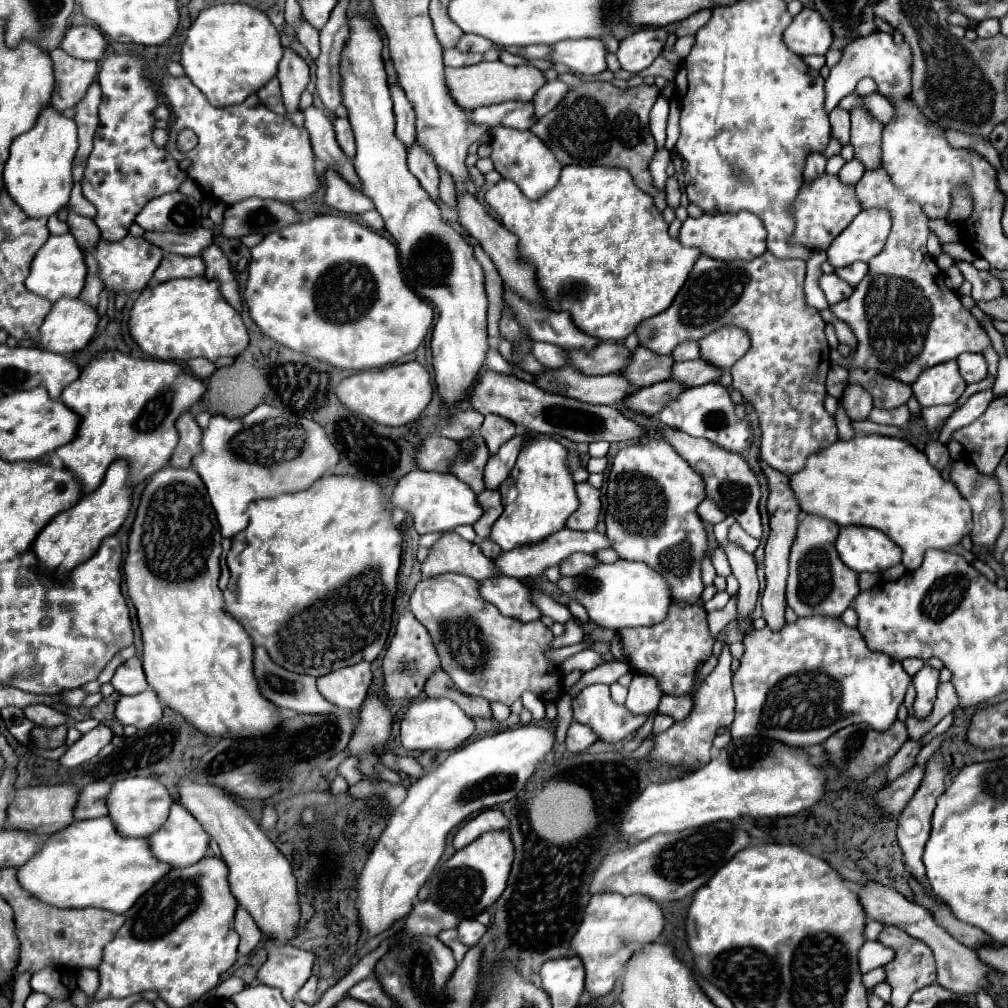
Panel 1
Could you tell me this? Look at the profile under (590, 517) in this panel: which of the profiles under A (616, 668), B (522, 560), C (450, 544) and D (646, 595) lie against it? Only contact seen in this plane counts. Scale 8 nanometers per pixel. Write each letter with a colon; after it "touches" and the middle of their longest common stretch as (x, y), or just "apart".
A: apart
B: touches (580, 530)
C: apart
D: apart

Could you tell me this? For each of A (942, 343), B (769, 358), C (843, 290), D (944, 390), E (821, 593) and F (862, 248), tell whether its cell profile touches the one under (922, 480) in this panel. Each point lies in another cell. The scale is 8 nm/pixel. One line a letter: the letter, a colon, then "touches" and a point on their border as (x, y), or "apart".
A: apart
B: touches (812, 455)
C: apart
D: apart
E: touches (825, 517)
F: apart

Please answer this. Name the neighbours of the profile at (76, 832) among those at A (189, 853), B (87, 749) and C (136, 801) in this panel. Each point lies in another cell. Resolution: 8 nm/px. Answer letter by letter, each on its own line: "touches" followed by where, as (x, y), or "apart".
A: touches (155, 857)
B: apart
C: touches (122, 835)

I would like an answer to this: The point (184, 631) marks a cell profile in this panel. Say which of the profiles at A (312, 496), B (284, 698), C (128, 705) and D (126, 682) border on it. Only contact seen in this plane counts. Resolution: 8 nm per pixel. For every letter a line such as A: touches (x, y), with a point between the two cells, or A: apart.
A: touches (237, 621)
B: touches (258, 683)
C: touches (157, 696)
D: touches (144, 671)

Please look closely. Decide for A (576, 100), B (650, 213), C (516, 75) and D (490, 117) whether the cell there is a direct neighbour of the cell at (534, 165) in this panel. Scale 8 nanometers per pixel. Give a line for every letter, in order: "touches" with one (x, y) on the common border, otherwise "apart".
A: touches (546, 146)
B: touches (542, 195)
C: apart
D: touches (510, 127)

